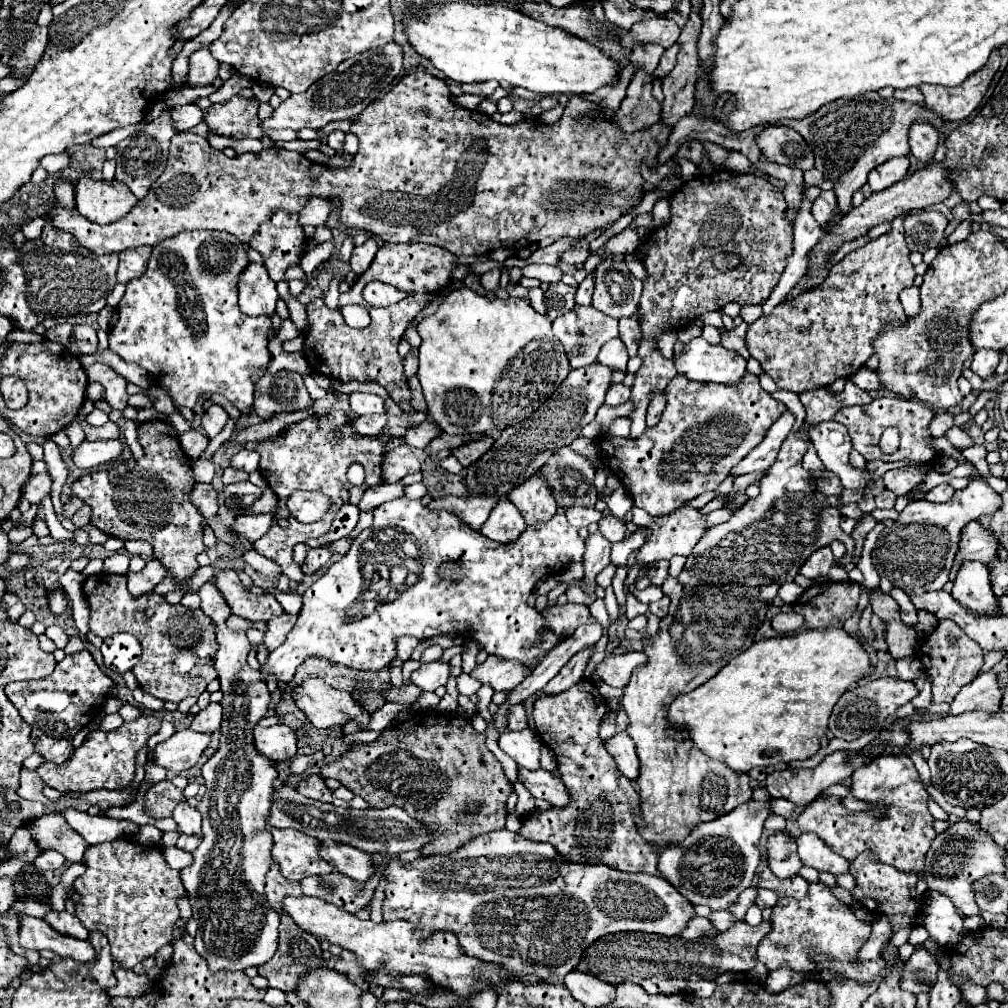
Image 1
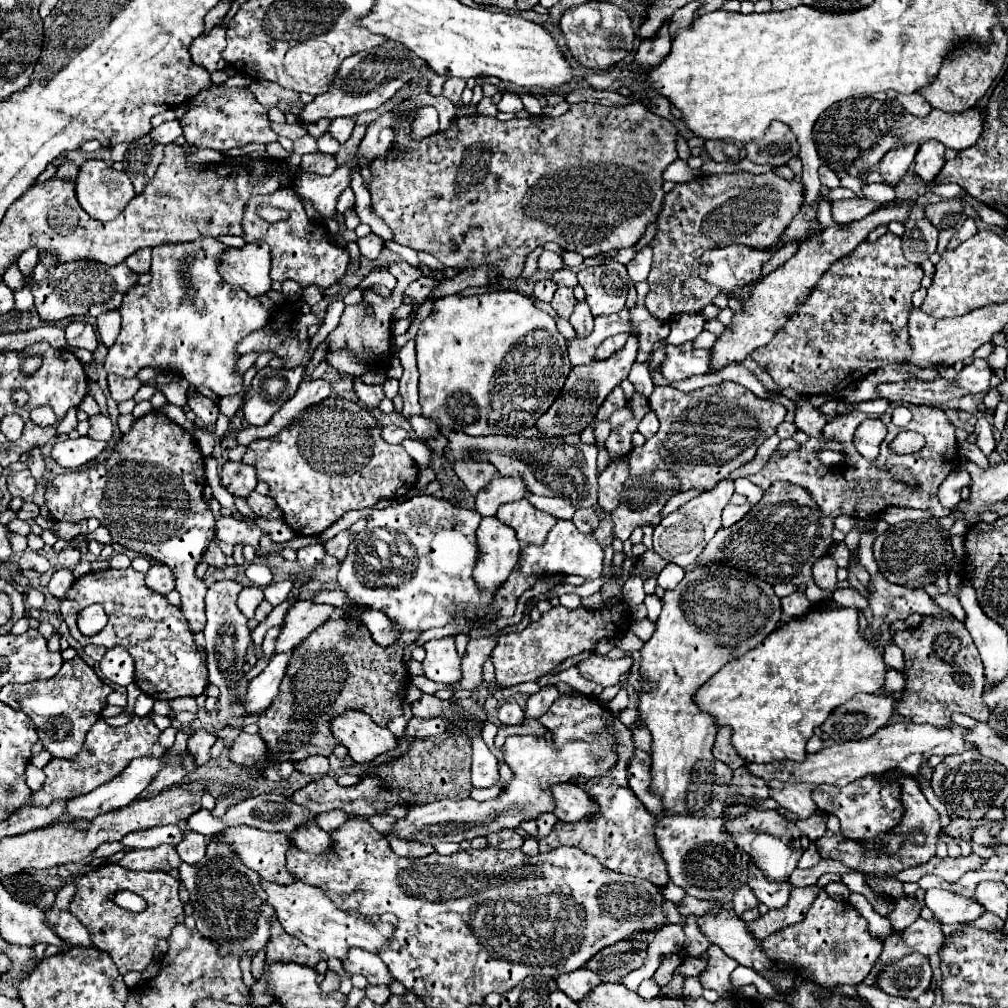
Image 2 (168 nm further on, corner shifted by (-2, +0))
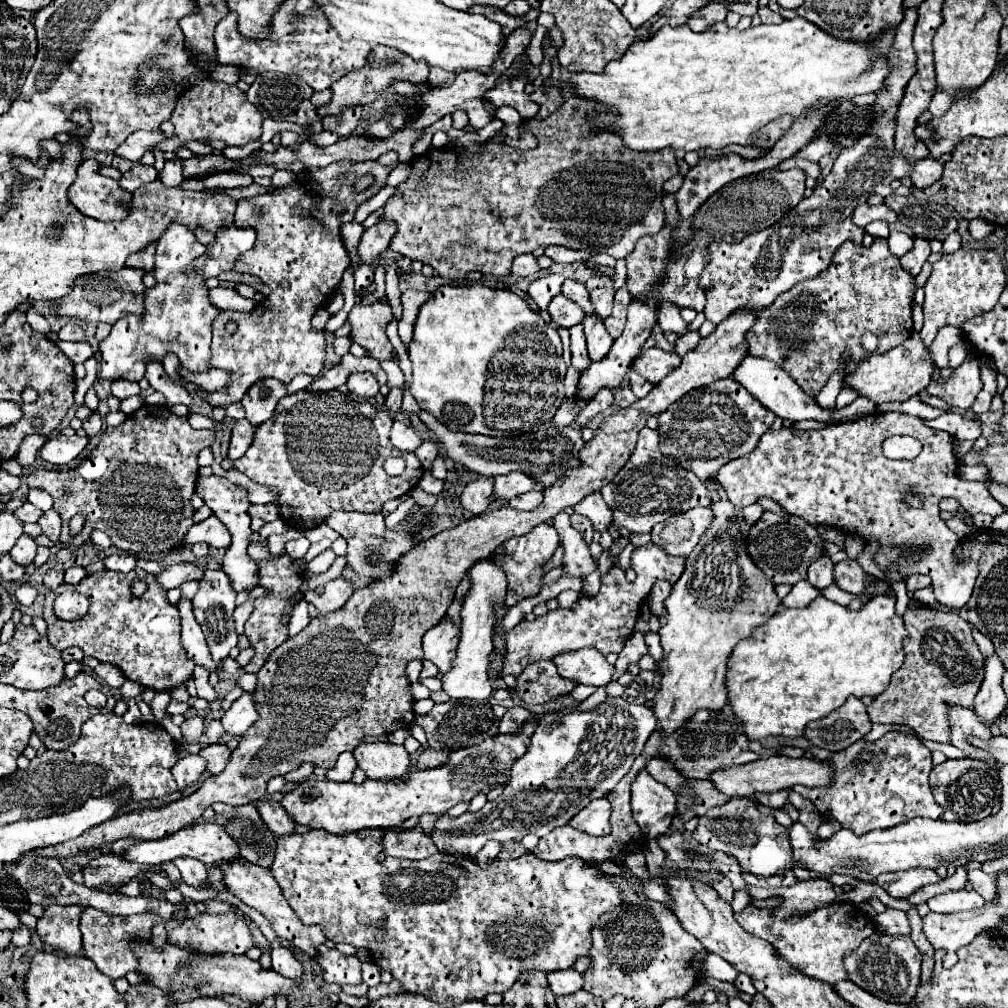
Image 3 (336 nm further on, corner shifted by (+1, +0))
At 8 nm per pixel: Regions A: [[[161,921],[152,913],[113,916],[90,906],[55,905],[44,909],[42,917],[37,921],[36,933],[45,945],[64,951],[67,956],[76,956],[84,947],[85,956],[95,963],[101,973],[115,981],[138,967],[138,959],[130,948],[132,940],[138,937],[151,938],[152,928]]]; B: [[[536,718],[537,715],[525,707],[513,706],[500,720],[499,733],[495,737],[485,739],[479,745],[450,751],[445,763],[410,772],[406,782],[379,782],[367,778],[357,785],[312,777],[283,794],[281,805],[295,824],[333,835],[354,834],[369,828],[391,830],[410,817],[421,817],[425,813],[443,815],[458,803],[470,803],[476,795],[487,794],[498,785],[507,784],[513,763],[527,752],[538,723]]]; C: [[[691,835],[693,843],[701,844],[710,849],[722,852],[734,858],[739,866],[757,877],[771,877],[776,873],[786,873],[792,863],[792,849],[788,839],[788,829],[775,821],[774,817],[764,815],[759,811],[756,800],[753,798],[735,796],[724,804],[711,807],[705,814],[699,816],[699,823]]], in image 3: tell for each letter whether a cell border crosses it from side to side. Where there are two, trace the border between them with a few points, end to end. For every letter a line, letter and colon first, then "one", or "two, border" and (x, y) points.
A: two, border (86, 906), (81, 913), (79, 922), (82, 946)
B: two, border (532, 714), (517, 733), (499, 733)
C: one

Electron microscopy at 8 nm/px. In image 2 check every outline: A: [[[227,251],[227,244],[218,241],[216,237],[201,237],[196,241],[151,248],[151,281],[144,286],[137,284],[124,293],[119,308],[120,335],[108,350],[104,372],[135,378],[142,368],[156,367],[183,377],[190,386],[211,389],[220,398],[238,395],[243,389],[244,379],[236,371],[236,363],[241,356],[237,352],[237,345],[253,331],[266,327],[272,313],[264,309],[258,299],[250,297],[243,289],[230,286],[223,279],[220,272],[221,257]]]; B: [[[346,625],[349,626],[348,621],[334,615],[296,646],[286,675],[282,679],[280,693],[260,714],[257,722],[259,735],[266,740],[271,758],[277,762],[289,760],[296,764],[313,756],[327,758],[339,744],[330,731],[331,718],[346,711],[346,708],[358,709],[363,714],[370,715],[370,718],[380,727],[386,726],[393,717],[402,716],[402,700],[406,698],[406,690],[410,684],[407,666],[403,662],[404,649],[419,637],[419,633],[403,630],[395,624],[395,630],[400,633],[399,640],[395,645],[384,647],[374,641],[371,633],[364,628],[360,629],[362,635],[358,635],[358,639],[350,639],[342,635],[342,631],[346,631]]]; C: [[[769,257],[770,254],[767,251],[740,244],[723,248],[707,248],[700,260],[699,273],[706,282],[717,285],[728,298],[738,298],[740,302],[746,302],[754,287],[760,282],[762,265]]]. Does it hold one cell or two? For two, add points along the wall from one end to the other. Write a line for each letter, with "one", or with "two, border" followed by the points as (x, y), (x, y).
A: one
B: one
C: two, border (760, 279), (757, 278), (738, 285), (727, 294)

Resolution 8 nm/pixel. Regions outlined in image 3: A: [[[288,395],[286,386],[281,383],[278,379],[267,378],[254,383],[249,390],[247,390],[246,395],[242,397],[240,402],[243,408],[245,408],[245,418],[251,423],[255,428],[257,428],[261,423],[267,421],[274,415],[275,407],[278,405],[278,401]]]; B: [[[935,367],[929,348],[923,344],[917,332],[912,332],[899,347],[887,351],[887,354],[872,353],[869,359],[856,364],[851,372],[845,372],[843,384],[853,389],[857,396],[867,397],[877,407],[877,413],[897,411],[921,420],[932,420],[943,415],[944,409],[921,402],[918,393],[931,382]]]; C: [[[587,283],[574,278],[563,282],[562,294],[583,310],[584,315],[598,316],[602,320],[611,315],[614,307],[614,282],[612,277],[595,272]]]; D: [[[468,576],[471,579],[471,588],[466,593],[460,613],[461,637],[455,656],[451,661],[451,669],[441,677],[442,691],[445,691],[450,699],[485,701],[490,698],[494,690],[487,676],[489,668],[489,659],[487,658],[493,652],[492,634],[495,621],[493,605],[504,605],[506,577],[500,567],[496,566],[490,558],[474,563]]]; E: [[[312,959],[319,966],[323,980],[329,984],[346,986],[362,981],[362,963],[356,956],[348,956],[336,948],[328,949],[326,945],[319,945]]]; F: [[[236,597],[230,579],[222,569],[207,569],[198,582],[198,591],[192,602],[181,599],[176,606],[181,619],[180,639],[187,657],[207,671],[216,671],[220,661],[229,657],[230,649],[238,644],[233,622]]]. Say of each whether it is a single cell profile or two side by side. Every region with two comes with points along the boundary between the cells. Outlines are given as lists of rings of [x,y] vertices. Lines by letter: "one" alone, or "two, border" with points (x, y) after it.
A: one
B: two, border (917, 396), (910, 397), (906, 401), (882, 403), (877, 407)
C: two, border (584, 283), (589, 299), (597, 315)
D: one
E: one
F: two, border (192, 602), (192, 615), (202, 630), (212, 659), (217, 664)

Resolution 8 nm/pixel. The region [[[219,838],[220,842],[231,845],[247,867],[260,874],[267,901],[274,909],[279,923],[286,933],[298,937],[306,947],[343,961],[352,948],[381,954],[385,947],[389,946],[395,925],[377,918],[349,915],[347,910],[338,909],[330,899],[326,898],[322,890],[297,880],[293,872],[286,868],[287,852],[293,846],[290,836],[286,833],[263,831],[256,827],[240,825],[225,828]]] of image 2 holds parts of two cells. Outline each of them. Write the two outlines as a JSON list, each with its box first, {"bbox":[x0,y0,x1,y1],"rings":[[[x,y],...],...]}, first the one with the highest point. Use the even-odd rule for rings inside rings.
[{"bbox":[219,825,296,885],"rings":[[[240,825],[225,828],[220,833],[219,838],[220,842],[231,845],[234,852],[241,857],[246,866],[257,871],[261,879],[278,883],[278,885],[288,885],[296,882],[296,876],[289,868],[286,868],[287,852],[293,846],[290,836],[286,833],[263,831],[263,829],[257,829],[256,827]]]},{"bbox":[261,879,395,961],"rings":[[[261,879],[262,888],[266,891],[267,901],[274,909],[275,915],[283,929],[289,935],[298,937],[301,943],[320,954],[336,957],[343,961],[352,948],[365,949],[374,954],[381,954],[389,946],[395,925],[380,919],[369,919],[364,916],[349,915],[347,910],[340,910],[322,890],[307,885],[302,881],[288,885],[278,885]]]}]

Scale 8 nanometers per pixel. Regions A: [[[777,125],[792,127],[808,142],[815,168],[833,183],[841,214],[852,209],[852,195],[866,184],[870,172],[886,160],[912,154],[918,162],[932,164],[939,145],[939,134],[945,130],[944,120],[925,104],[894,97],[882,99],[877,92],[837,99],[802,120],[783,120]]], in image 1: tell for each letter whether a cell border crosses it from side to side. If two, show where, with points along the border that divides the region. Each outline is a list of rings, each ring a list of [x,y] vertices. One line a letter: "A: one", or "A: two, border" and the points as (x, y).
A: two, border (938, 134), (929, 123), (917, 121), (909, 129), (908, 133), (908, 144), (911, 153)

